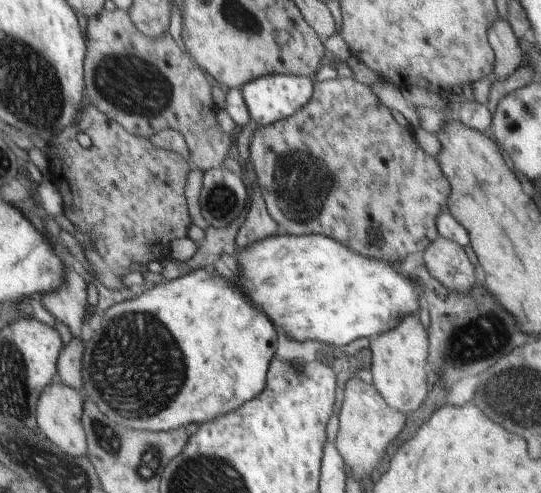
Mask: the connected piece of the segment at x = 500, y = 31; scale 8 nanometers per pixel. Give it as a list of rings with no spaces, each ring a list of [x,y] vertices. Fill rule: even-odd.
[[[500,16],[489,27],[488,39],[494,49],[494,72],[491,72],[491,81],[504,80],[524,59],[522,50],[518,46],[518,39],[507,21]]]

